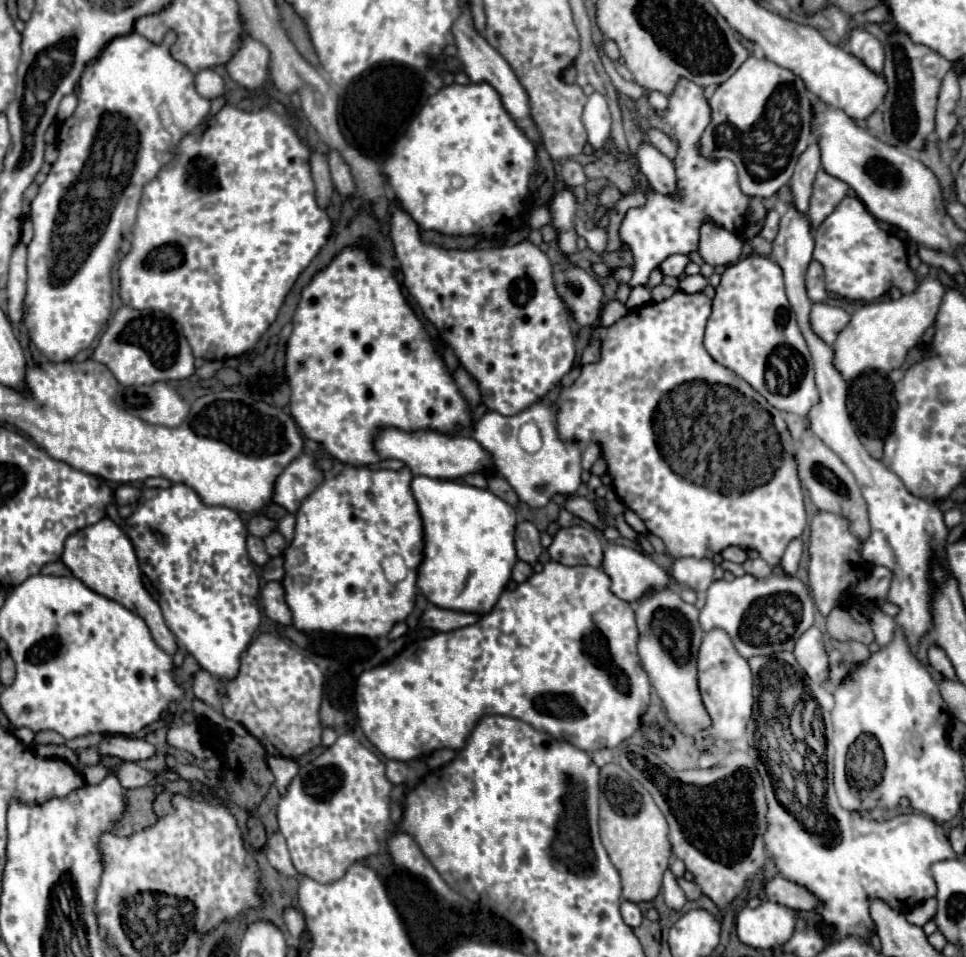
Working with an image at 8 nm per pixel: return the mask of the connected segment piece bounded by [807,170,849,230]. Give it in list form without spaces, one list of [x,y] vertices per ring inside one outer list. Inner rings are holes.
[[[819,170],[817,180],[813,184],[813,196],[811,196],[811,206],[807,212],[811,230],[815,230],[833,210],[835,206],[847,196],[847,184],[843,184],[839,178],[827,176],[827,172]]]

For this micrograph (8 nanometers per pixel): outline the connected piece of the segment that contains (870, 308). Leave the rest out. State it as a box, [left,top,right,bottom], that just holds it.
[833,276,943,378]

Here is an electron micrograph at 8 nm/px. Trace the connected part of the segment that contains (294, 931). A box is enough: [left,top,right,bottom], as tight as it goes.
[283,908,305,936]

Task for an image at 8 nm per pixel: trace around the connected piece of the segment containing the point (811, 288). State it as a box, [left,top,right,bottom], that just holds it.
[807,260,829,302]

